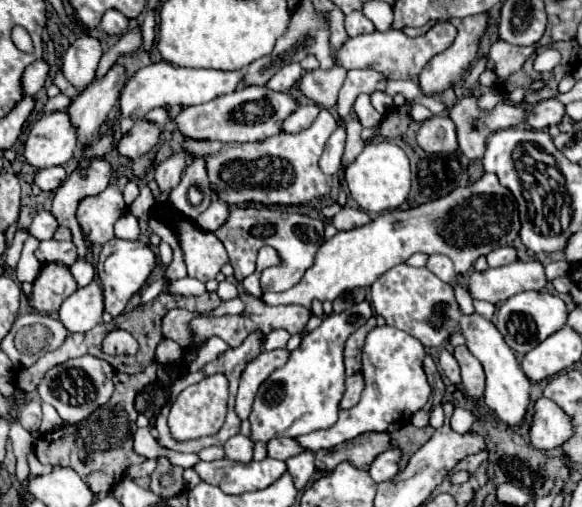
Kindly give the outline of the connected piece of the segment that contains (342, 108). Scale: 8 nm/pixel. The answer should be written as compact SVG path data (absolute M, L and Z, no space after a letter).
M349 69L343 87L339 89L339 101L337 101L337 111L341 117L347 117L355 99L361 93L375 93L375 91L385 91L387 87L387 77L375 69Z

